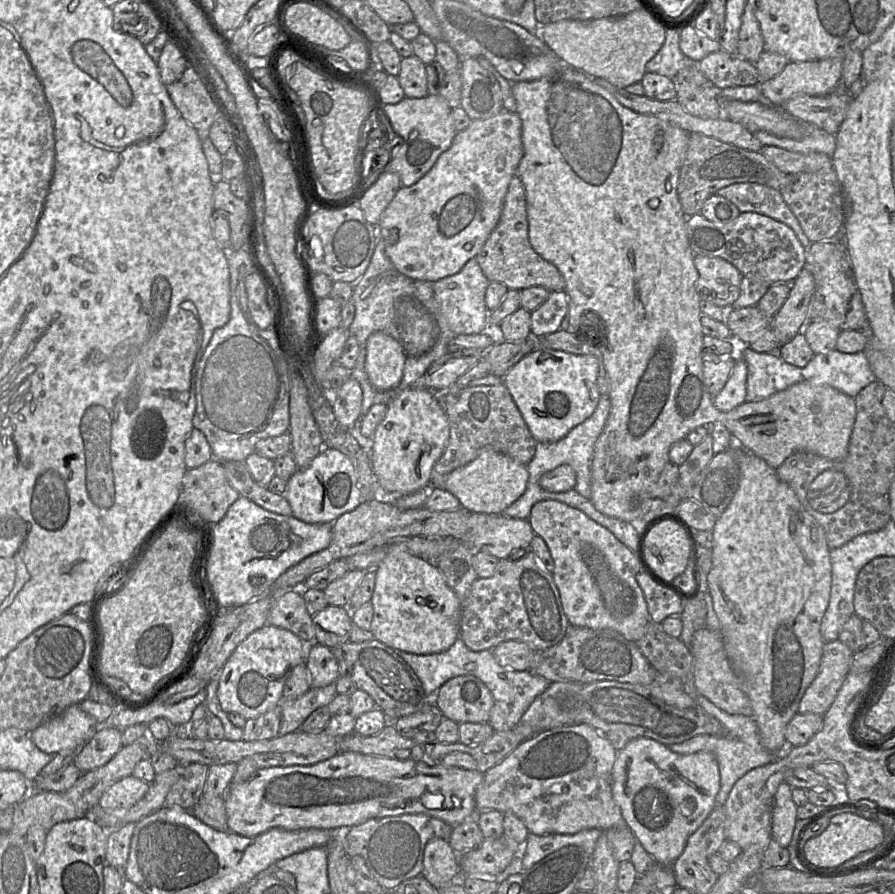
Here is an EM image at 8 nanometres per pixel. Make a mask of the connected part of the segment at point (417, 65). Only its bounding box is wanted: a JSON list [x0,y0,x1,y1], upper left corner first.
[397,55,428,98]

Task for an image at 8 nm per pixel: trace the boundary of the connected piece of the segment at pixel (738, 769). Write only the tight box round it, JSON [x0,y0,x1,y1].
[668,694,780,805]

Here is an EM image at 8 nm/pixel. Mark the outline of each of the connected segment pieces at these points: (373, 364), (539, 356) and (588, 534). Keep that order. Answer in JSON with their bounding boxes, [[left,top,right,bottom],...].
[[365,331,407,391],[503,349,600,442],[528,499,650,641]]

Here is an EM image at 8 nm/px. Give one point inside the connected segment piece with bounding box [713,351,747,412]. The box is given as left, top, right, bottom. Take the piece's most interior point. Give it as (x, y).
(733, 394)

